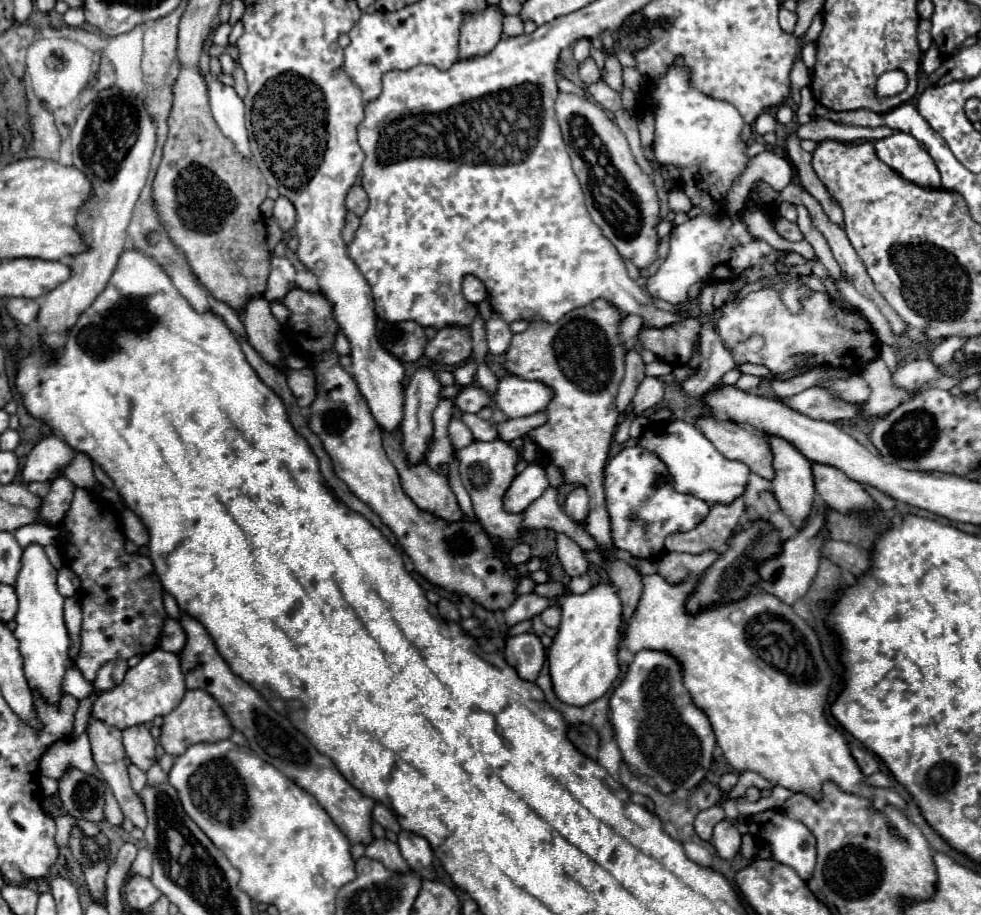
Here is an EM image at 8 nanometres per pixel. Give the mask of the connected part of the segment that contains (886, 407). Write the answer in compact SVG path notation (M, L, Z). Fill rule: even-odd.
M881 358L869 362L863 368L861 376L869 382L869 388L871 388L871 396L863 404L863 410L861 410L863 416L873 416L873 418L885 416L885 412L891 412L893 408L897 408L897 404L901 404L913 396L911 392L893 388L891 372L887 370L887 366Z

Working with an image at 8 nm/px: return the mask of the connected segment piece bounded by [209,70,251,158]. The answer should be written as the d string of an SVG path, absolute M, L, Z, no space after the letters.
M221 70L209 72L209 106L213 118L217 120L221 132L235 142L237 152L241 152L241 156L245 158L251 158L243 116L243 100L231 86L223 86L221 74Z

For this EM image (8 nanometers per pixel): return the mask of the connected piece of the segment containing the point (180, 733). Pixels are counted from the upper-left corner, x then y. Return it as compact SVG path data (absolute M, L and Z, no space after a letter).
M187 690L181 704L173 712L163 716L159 744L163 746L163 750L167 754L179 756L191 744L205 744L205 742L225 740L225 738L231 736L231 732L233 732L233 728L231 728L227 716L225 716L223 708L213 700L213 696L209 696L205 690Z

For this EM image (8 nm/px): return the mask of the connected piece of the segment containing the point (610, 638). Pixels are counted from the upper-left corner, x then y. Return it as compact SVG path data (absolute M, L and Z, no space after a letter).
M599 584L581 596L543 598L537 594L525 594L503 612L503 618L509 626L515 626L517 622L535 616L535 612L543 612L549 606L561 608L561 624L553 644L547 650L555 696L571 706L591 704L593 700L599 700L619 676L617 642L621 636L621 600L617 590L611 584Z

